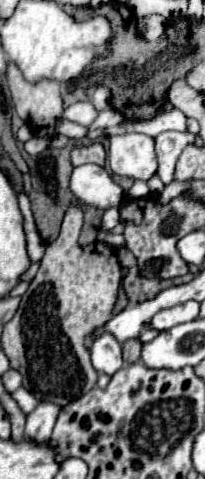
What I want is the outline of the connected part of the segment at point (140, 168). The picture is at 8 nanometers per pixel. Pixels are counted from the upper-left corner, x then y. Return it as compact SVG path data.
M126 133L110 137L108 163L114 175L126 175L148 181L158 171L154 141L144 133Z

